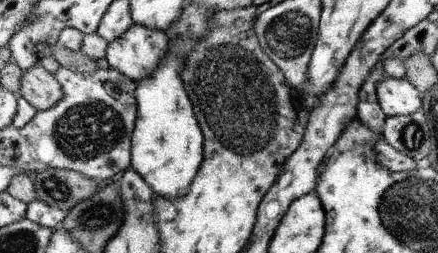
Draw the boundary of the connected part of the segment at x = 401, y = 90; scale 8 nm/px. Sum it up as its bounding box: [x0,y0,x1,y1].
[376,76,421,116]

